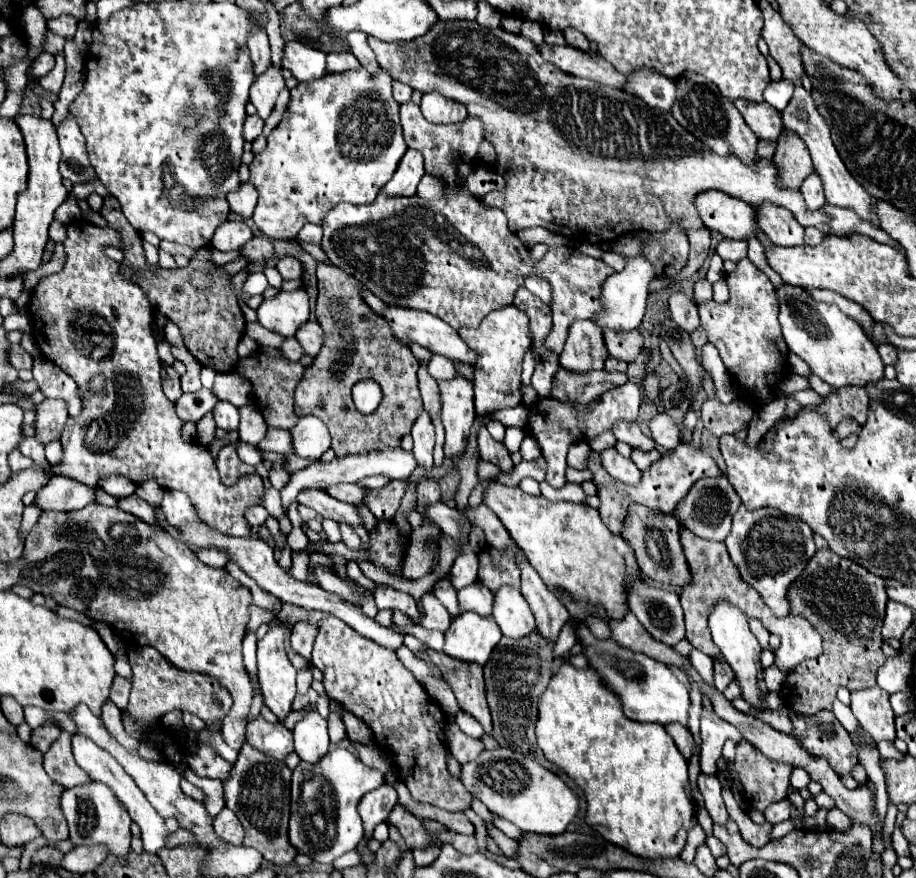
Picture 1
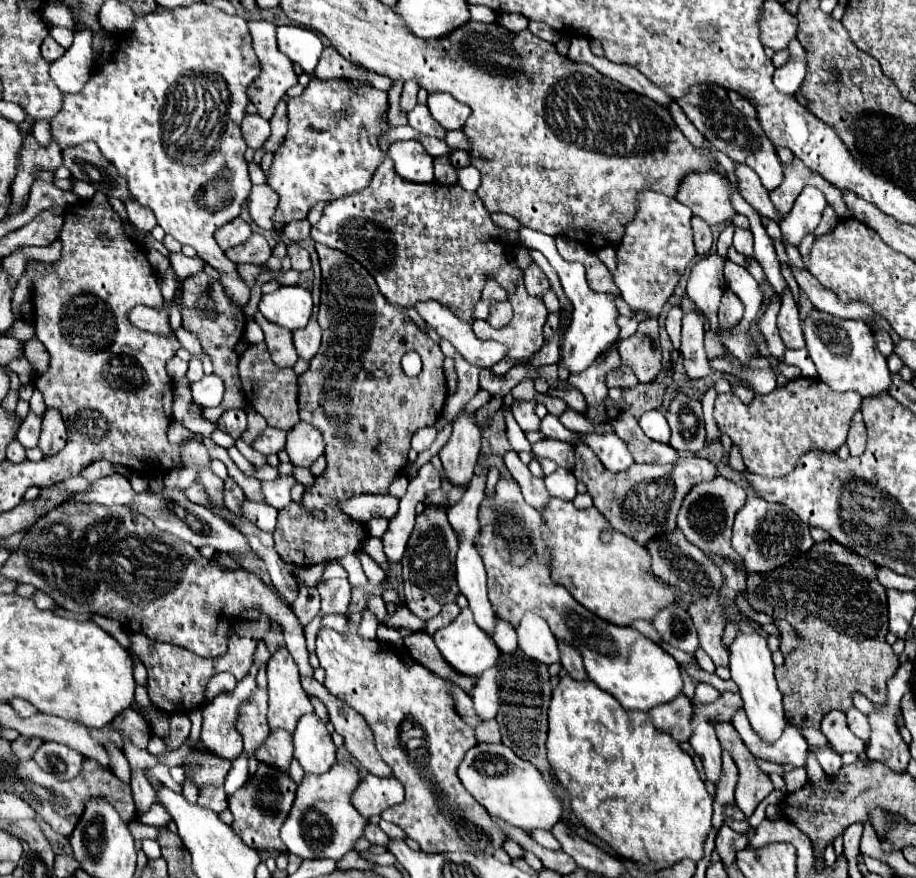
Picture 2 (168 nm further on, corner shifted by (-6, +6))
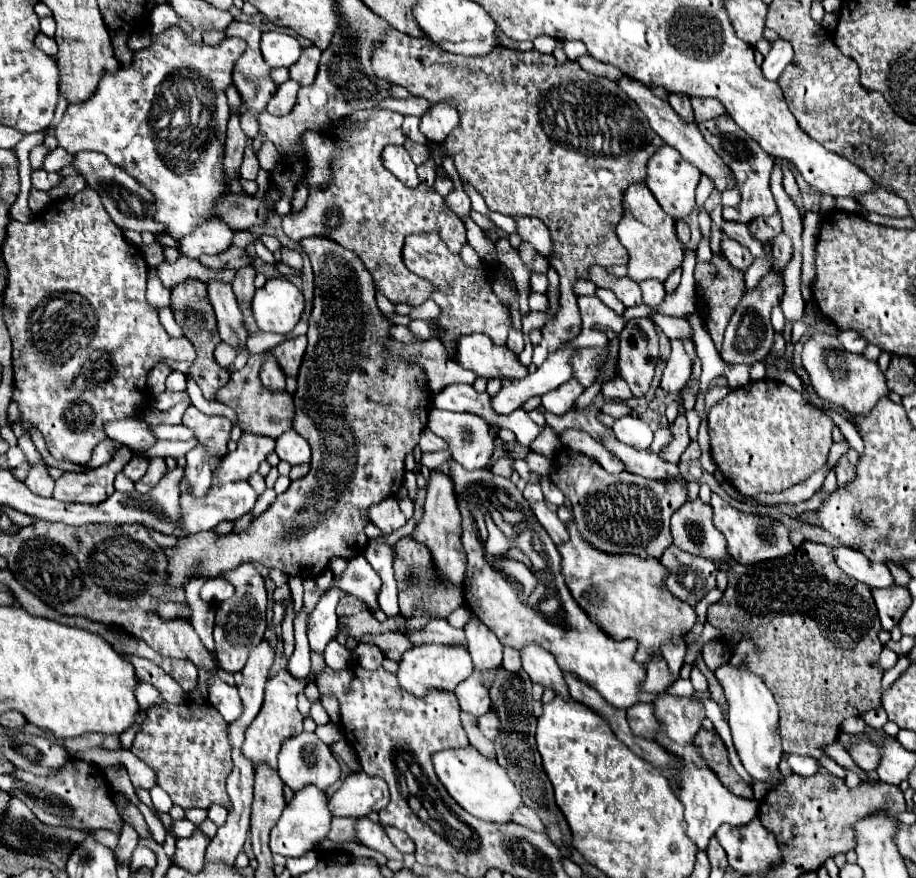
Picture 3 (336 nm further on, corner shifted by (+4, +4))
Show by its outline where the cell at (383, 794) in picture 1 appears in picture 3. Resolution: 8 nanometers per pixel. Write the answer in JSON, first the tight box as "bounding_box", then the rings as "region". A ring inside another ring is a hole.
{"bounding_box":[328,772,390,818],"region":[[[352,772],[328,802],[334,816],[360,818],[370,812],[380,812],[390,802],[388,786],[382,778],[368,776],[366,772]]]}

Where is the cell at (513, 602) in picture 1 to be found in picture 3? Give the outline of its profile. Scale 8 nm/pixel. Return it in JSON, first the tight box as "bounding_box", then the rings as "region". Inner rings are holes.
{"bounding_box":[520,644,570,698],"region":[[[528,644],[528,648],[524,648],[520,652],[520,656],[522,656],[522,666],[524,666],[526,674],[530,676],[530,680],[534,684],[550,688],[562,698],[570,698],[564,674],[558,668],[558,664],[550,652],[542,650],[536,644]]]}

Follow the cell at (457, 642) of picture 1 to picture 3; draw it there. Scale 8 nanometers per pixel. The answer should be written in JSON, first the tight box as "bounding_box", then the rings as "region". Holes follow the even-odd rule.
{"bounding_box":[396,644,472,696],"region":[[[420,644],[410,648],[398,666],[396,678],[400,688],[412,692],[412,696],[426,696],[428,690],[446,690],[454,692],[454,688],[464,682],[472,674],[472,658],[468,650],[458,646],[438,646],[438,644]]]}

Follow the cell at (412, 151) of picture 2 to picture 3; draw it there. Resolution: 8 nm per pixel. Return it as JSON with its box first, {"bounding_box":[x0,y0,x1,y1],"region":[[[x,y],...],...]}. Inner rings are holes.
{"bounding_box":[382,146,420,188],"region":[[[386,146],[382,152],[382,164],[408,188],[416,188],[420,184],[416,174],[416,164],[404,146]]]}

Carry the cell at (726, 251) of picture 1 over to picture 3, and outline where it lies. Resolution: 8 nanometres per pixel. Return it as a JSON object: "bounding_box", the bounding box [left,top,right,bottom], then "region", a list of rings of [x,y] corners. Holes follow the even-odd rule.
{"bounding_box":[722,236,754,272],"region":[[[722,236],[722,252],[728,258],[728,262],[742,272],[746,272],[750,268],[750,264],[754,262],[752,256],[748,256],[748,248],[738,244],[736,240],[730,240],[728,236]]]}

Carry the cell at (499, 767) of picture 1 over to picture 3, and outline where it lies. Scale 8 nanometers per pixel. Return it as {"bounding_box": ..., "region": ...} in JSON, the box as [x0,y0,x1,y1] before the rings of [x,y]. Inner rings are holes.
{"bounding_box":[432,748,522,822],"region":[[[460,748],[460,750],[444,750],[432,756],[434,772],[448,790],[448,794],[472,816],[486,822],[510,822],[510,814],[522,806],[522,796],[508,778],[506,770],[486,756],[482,756],[476,748]]]}

